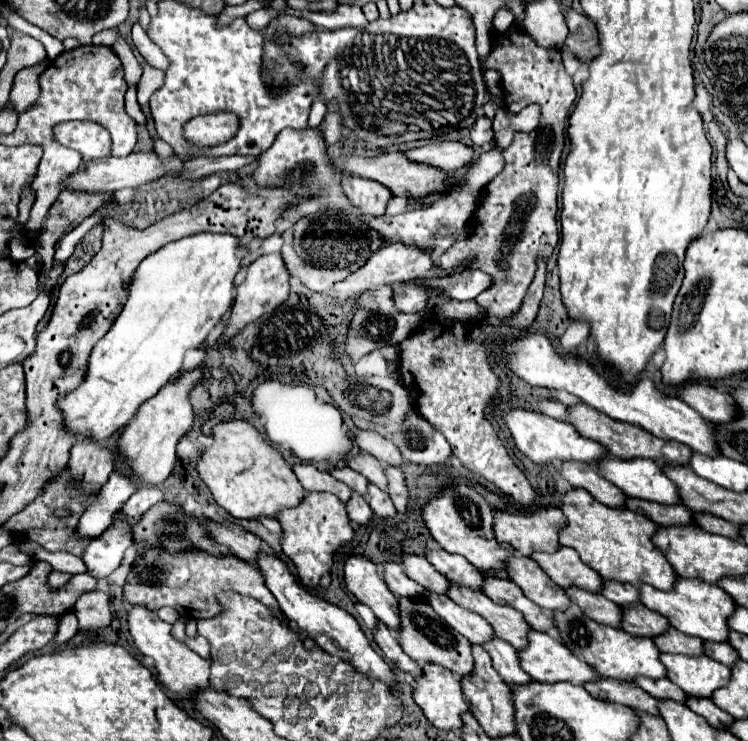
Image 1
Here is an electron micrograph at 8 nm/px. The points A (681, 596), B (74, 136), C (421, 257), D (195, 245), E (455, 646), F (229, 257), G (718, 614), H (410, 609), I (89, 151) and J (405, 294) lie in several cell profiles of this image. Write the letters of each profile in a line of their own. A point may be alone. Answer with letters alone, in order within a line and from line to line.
A G
B I
C
D F
E H
J

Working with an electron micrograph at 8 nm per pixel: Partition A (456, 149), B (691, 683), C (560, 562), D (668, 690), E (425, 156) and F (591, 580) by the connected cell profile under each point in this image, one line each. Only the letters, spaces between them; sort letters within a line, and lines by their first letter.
A E
B
C F
D

